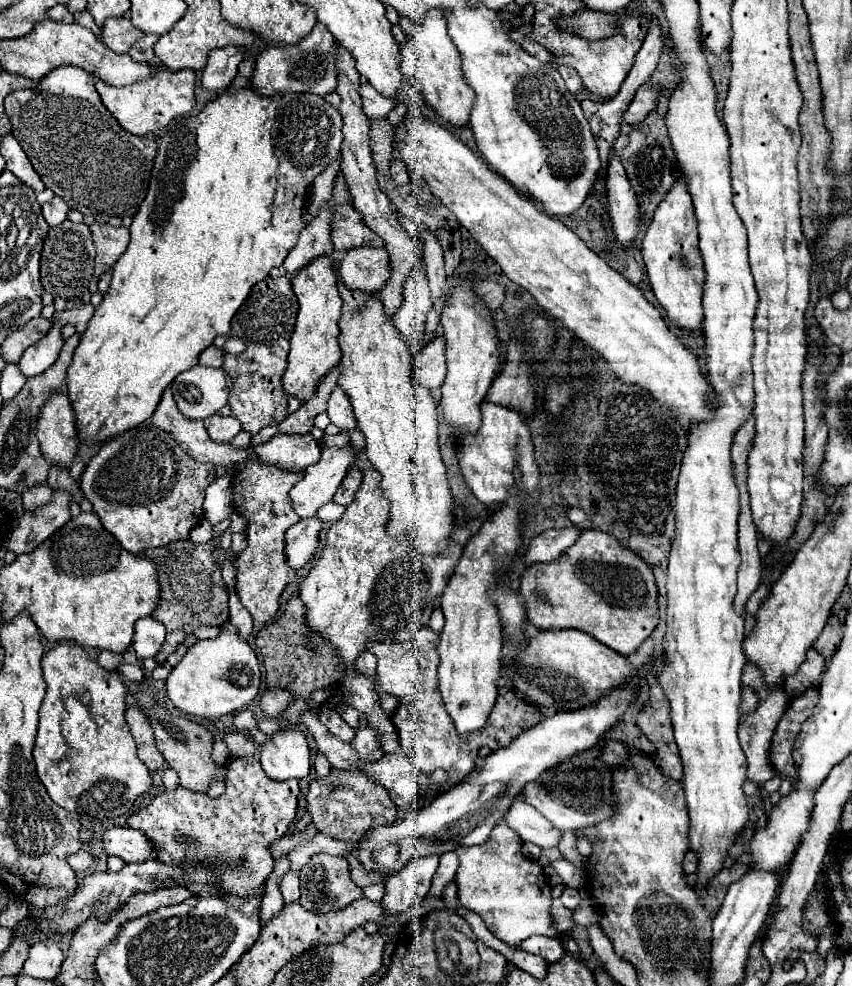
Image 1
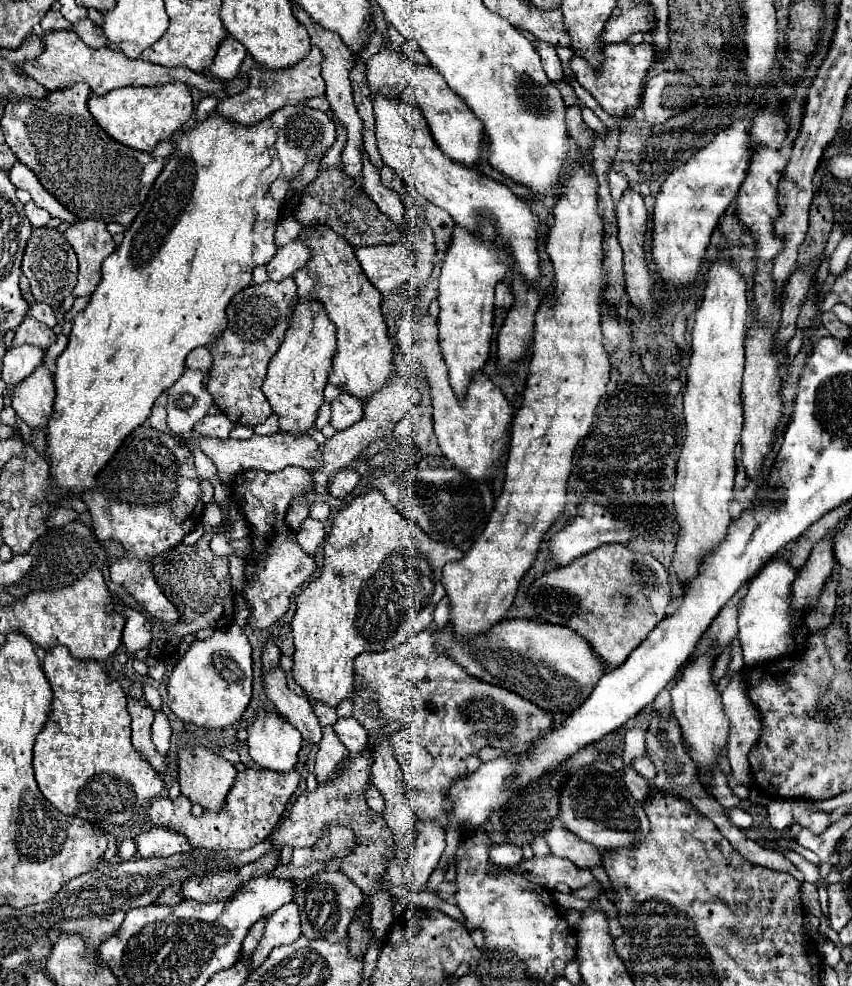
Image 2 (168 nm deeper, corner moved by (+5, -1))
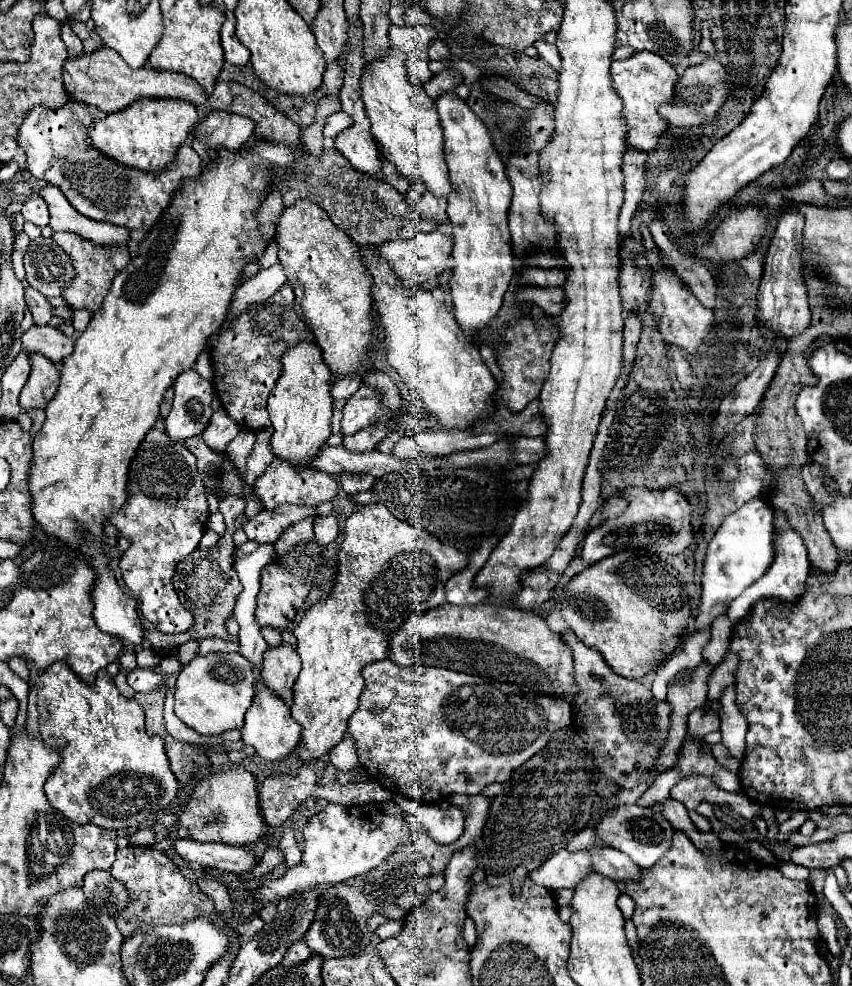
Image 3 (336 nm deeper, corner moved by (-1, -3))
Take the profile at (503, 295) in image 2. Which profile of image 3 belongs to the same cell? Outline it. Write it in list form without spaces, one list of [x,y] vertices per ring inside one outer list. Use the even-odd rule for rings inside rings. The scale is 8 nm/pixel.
[[[524,286],[518,290],[518,298],[538,304],[546,314],[552,314],[552,316],[558,316],[560,308],[564,306],[564,290],[562,288],[530,288],[530,286]]]

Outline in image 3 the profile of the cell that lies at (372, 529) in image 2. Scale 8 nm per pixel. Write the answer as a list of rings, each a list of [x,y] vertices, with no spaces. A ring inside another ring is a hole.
[[[384,504],[362,506],[360,510],[350,514],[344,526],[344,542],[338,550],[340,574],[334,584],[336,588],[328,598],[324,598],[324,602],[318,602],[310,610],[306,610],[298,628],[294,628],[294,636],[298,640],[296,650],[302,658],[302,672],[292,688],[294,700],[290,708],[292,718],[302,728],[296,752],[304,762],[318,760],[344,738],[348,720],[356,712],[360,694],[364,692],[362,668],[376,660],[386,660],[388,640],[392,632],[396,632],[410,614],[426,612],[446,602],[444,584],[454,572],[466,566],[466,560],[466,554],[442,544],[430,532],[394,518]]]

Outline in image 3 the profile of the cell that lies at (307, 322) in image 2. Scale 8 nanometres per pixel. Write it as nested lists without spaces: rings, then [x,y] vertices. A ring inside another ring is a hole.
[[[300,342],[296,348],[290,348],[284,354],[282,364],[284,372],[268,398],[268,412],[274,426],[270,448],[276,458],[294,468],[310,468],[310,462],[318,456],[330,436],[330,372],[324,364],[322,350],[314,342]]]

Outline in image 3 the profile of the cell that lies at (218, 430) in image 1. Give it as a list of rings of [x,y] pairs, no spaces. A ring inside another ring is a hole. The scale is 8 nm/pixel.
[[[218,408],[214,414],[212,414],[212,420],[210,424],[206,426],[206,430],[202,432],[202,438],[204,442],[216,450],[216,452],[224,452],[228,442],[240,432],[240,426],[236,424],[236,420],[232,420],[224,408]]]

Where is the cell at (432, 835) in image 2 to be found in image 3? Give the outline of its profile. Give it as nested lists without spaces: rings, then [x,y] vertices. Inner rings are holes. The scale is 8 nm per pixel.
[[[410,804],[408,812],[412,812],[428,830],[428,836],[434,842],[448,844],[456,842],[464,832],[466,812],[458,806],[450,806],[442,810],[438,806],[424,806],[424,804]]]

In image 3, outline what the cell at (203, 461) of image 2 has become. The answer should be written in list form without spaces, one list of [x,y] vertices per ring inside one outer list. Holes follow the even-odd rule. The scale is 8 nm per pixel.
[[[194,370],[182,372],[174,382],[172,410],[164,420],[164,430],[172,440],[188,440],[202,434],[212,416],[212,384]]]

